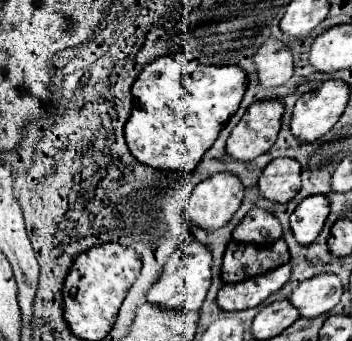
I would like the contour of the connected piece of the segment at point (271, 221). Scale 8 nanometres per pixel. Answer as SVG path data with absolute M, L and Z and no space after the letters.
M253 208L233 230L233 240L251 244L273 244L273 240L279 240L281 234L283 228L275 214L263 208Z

